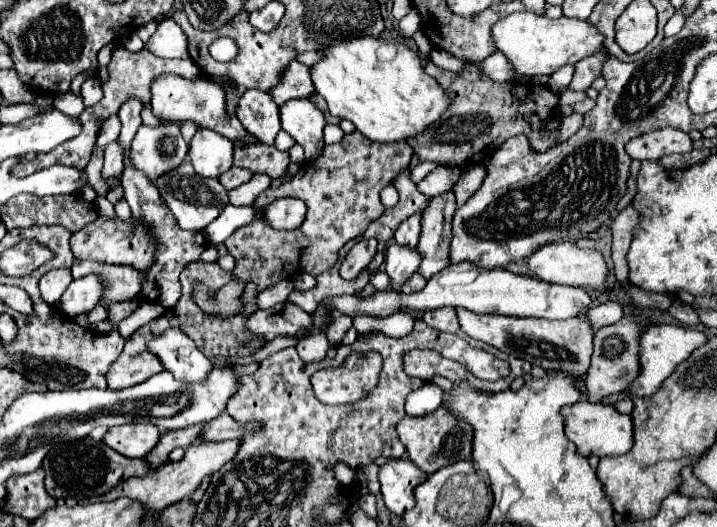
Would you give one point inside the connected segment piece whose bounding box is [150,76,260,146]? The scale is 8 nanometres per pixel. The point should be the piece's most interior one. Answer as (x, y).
(173, 98)

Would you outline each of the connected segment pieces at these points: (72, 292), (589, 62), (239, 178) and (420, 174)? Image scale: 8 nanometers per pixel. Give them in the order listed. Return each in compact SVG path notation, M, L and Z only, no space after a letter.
M88 274L84 278L72 280L72 284L68 286L68 290L64 292L60 300L60 308L68 316L88 314L100 304L102 294L104 294L104 288L102 288L100 276Z
M604 48L604 52L596 52L596 56L586 56L586 60L580 60L580 64L576 66L570 90L586 90L586 88L590 88L590 84L598 76L602 76L602 66L604 66L606 58L608 58L608 50Z
M232 166L228 172L224 172L224 176L218 178L218 182L220 182L224 188L234 190L234 188L238 188L240 184L248 182L250 178L252 178L252 172L246 172L244 168L238 168L238 166Z
M420 162L416 167L412 168L412 180L416 180L416 182L420 182L429 172L432 172L438 166L437 163L434 162Z

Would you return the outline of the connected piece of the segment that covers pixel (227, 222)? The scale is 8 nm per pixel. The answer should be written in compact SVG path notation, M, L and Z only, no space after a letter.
M226 204L220 212L220 216L208 224L206 232L208 232L208 238L212 244L222 244L236 228L252 222L252 216L254 216L254 208L252 206L232 206L232 204Z

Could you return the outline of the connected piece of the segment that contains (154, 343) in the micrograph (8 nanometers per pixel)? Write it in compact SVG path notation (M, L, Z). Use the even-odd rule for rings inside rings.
M168 328L152 338L148 342L148 352L152 352L174 378L184 382L200 382L212 370L212 362L180 328Z

